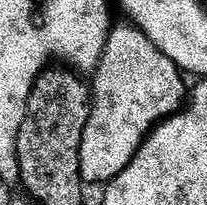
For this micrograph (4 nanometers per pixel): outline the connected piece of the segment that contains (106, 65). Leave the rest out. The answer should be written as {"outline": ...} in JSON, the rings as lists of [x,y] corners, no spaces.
{"outline":[[[124,22],[123,25],[112,27],[107,34],[107,45],[103,51],[103,57],[99,67],[93,73],[93,99],[91,102],[91,113],[89,122],[85,126],[85,134],[81,138],[81,178],[84,185],[91,184],[106,185],[117,178],[129,162],[139,152],[139,147],[144,144],[156,124],[162,124],[169,116],[184,107],[185,97],[189,88],[183,85],[184,73],[149,42],[149,38],[140,28]]]}

